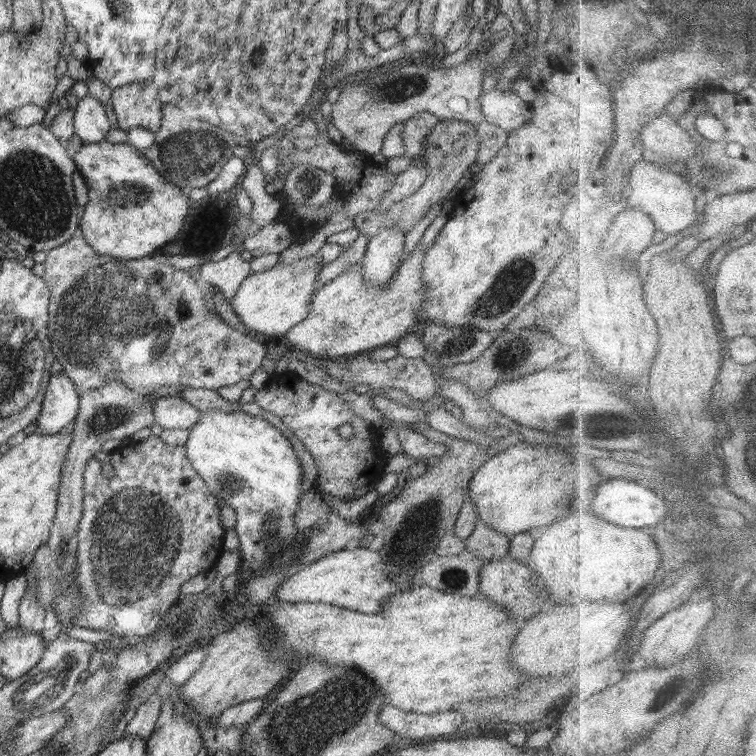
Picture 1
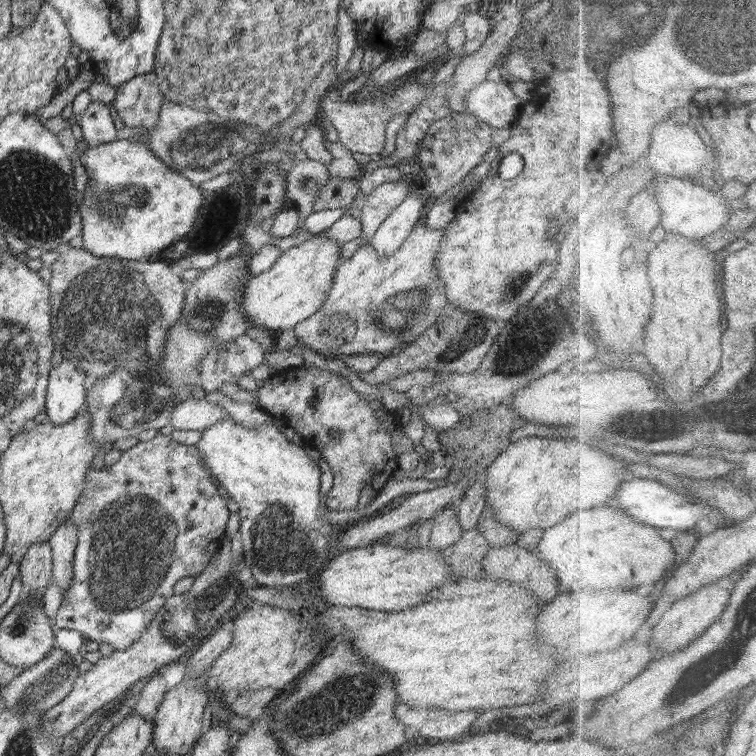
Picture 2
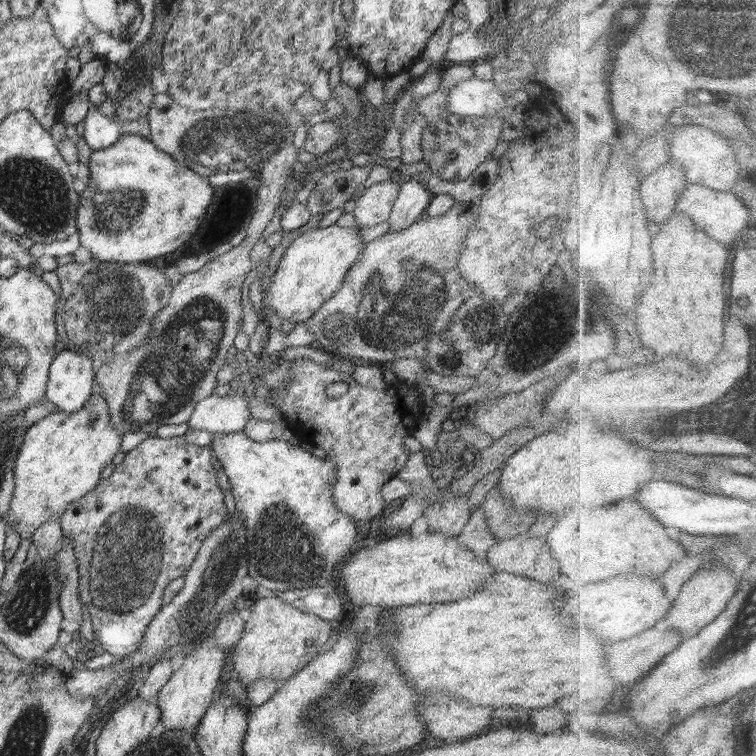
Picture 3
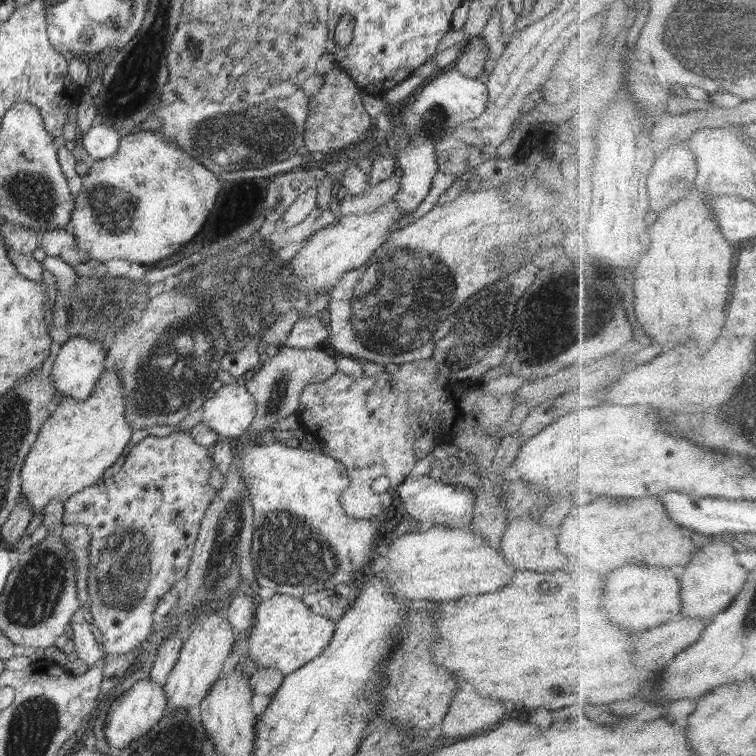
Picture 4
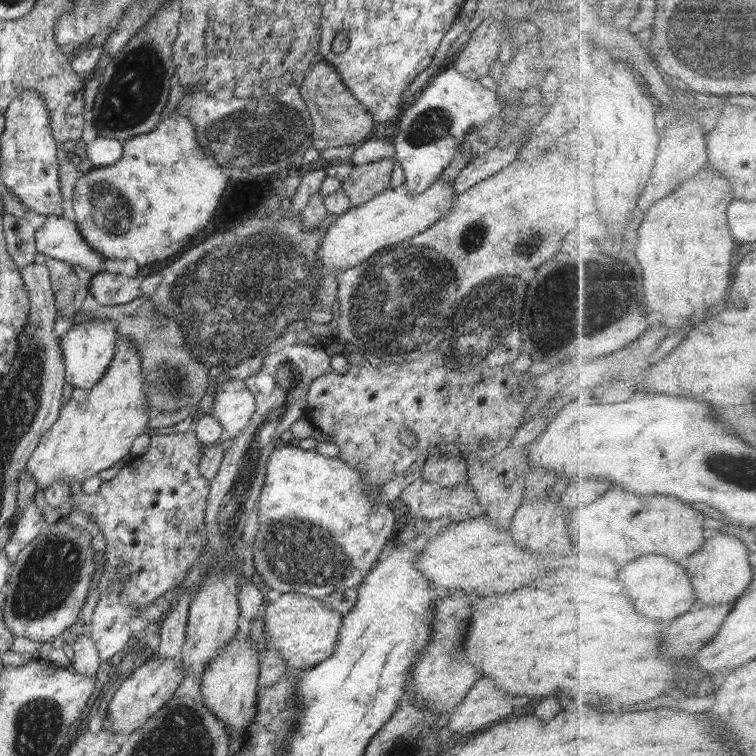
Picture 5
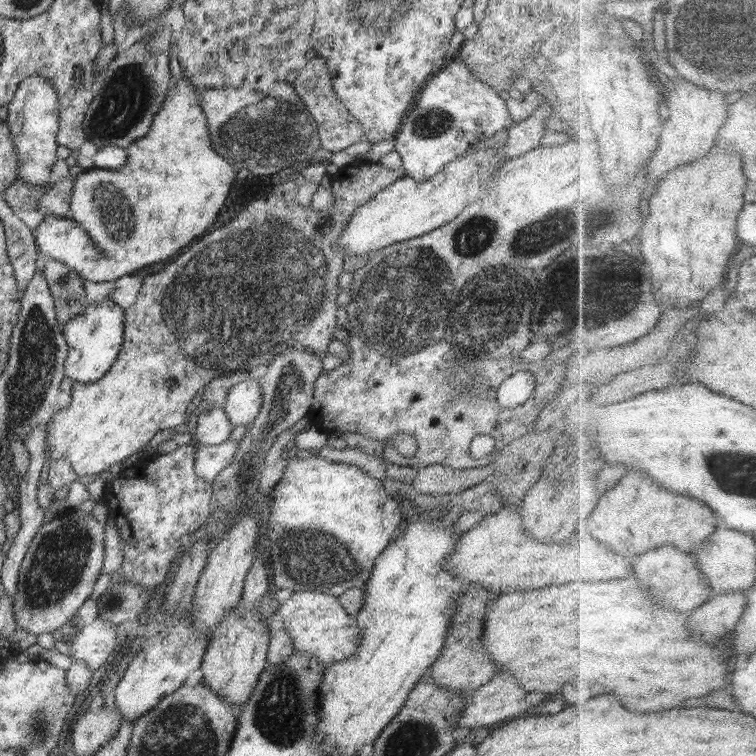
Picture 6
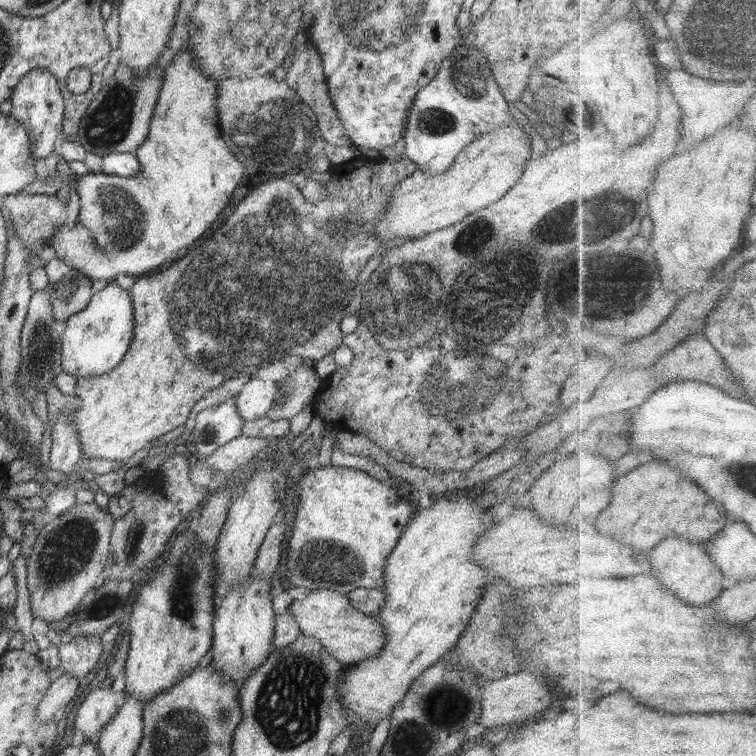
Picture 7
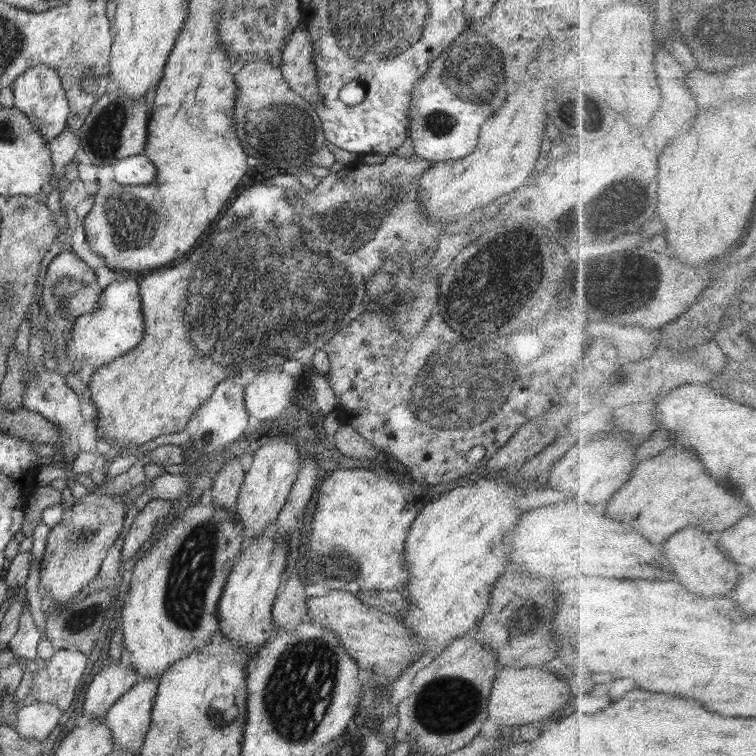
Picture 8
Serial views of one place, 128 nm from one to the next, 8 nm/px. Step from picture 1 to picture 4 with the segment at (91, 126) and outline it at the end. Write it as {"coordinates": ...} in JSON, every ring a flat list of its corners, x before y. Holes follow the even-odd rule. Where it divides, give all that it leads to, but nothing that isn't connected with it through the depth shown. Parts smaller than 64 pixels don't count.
{"coordinates":[[102,123,91,127,83,136,83,145,89,154,90,161,112,158,116,154,122,133,117,132,112,126]]}

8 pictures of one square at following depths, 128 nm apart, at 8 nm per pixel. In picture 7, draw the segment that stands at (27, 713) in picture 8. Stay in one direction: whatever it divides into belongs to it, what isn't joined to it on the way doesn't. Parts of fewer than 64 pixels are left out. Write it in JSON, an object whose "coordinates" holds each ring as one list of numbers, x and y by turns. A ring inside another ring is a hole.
{"coordinates":[[61,675,51,683,48,691,44,693,42,701,36,710,36,720,38,722,48,722,52,718,59,718,65,706,76,696,76,691,80,685,80,680,71,675]]}

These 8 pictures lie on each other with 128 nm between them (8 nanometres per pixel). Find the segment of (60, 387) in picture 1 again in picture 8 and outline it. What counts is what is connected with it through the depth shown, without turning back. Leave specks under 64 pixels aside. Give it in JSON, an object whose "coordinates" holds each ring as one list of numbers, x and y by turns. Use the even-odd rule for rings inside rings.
{"coordinates":[[132,275,126,279,119,277,103,289,100,306,92,314,78,316,72,324,72,331,66,334,66,351,72,361,80,367,80,372,88,368,97,369,112,362,129,350,136,348,144,339,144,317,140,306,139,281]]}

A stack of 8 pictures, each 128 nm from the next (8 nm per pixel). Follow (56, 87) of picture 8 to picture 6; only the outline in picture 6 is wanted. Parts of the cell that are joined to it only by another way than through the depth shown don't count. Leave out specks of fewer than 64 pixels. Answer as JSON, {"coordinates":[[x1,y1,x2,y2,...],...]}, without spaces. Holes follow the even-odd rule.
{"coordinates":[[30,76,19,83,14,99,7,104,6,122,12,132,18,157,18,179,31,186,47,186,52,183,52,166,58,160,56,148,59,132,59,97,48,79]]}

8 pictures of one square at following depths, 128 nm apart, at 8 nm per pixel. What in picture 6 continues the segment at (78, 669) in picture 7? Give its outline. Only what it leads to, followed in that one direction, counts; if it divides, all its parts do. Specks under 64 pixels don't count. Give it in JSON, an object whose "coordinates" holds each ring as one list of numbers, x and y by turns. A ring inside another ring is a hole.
{"coordinates":[[96,618,77,632,68,643,69,656,74,661,82,660,92,672,103,666,117,644,116,626,108,620]]}

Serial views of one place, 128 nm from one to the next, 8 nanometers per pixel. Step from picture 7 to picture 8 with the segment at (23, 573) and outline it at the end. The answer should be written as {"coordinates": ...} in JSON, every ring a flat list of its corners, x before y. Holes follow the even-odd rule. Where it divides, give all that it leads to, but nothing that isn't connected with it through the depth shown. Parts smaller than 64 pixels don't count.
{"coordinates":[[29,601,25,603,20,622,18,622,18,632,9,642,9,649,16,656,23,657,32,663,38,656,38,642,41,641,42,633,36,627,32,617,34,613,29,610]]}

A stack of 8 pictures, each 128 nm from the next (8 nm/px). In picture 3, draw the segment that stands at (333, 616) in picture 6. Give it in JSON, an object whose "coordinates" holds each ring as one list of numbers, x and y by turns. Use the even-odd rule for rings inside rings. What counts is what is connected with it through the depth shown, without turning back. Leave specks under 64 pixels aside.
{"coordinates":[[269,594,244,613,244,630,232,652,234,666,231,677,238,678,246,686,260,678,270,678,283,683,296,675,328,646,343,623,343,620,326,621,312,614,305,614]]}

